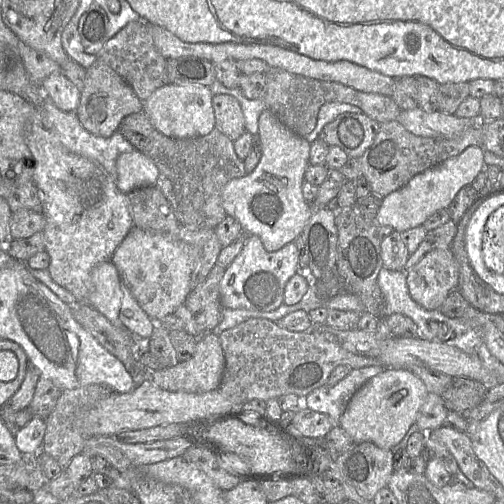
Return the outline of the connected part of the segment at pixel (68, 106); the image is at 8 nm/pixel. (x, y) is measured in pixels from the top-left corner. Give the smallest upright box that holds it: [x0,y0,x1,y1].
[42,74,80,112]

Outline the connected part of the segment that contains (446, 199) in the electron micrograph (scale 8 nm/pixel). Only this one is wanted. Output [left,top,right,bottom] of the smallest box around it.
[374,146,486,233]

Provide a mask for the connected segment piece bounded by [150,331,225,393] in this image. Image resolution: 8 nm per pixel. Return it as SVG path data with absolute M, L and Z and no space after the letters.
M203 333L198 338L194 355L185 362L178 362L150 373L152 381L161 389L171 392L203 393L218 389L225 369L225 356L219 334Z

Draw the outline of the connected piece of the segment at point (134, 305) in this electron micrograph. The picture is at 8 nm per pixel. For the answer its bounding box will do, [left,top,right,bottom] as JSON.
[119,283,155,340]

